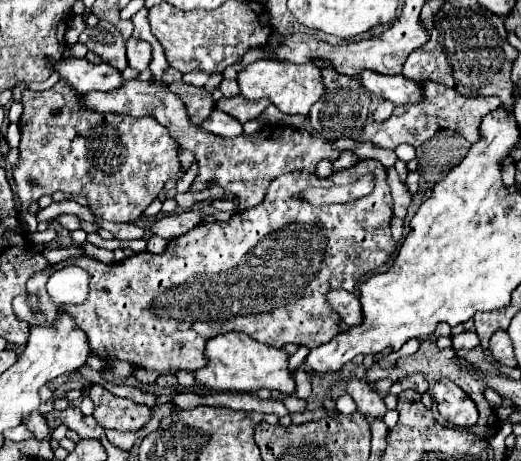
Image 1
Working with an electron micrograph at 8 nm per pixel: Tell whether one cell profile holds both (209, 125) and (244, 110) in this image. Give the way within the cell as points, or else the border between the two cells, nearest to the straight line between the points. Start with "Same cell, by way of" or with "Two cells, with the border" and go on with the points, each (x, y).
Two cells, with the border (215, 108), (219, 109), (220, 111), (223, 111), (224, 113), (228, 113), (228, 115), (234, 117), (235, 120), (238, 120), (239, 124), (242, 124)

